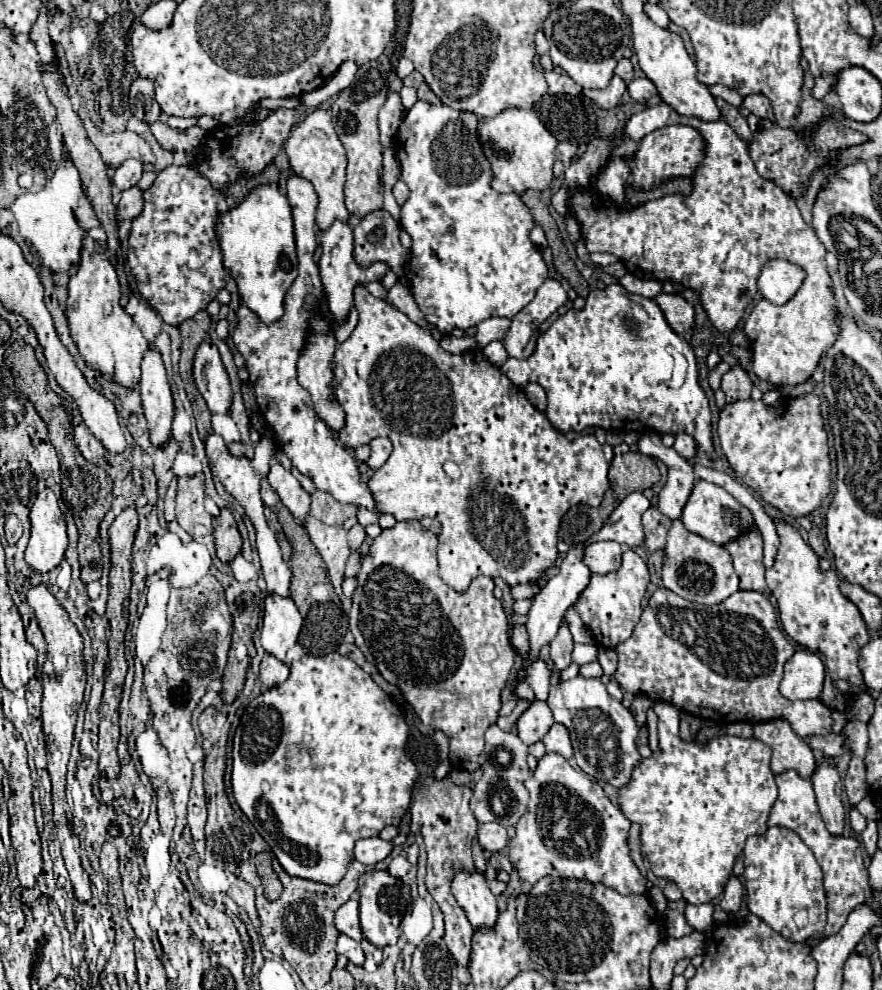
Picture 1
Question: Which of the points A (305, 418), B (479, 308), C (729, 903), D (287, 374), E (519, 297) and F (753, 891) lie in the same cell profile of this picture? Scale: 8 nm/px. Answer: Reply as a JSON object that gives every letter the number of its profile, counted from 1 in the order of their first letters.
{"A":1,"B":2,"C":3,"D":1,"E":2,"F":4}

